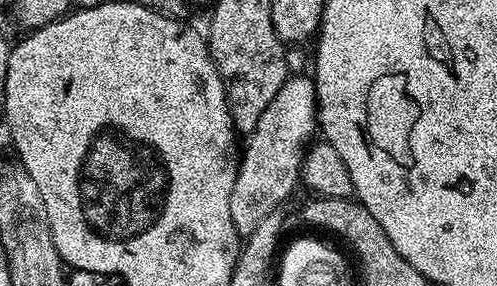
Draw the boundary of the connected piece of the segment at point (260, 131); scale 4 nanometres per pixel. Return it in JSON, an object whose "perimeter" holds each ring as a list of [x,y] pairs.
{"perimeter":[[[290,75],[267,105],[267,110],[259,117],[258,125],[248,133],[249,145],[244,145],[239,156],[235,186],[231,186],[231,222],[235,222],[238,237],[247,238],[255,230],[259,230],[259,222],[278,211],[281,203],[293,192],[293,187],[301,180],[301,164],[305,161],[305,153],[318,131],[317,122],[317,86],[308,75]]]}

